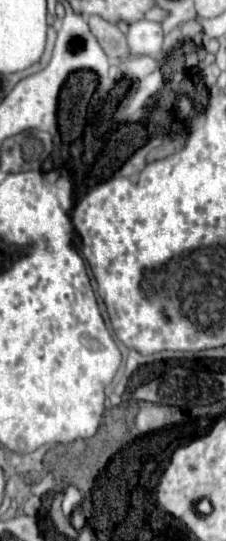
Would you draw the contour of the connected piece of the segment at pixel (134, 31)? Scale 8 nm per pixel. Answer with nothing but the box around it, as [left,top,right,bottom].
[127,20,163,56]

